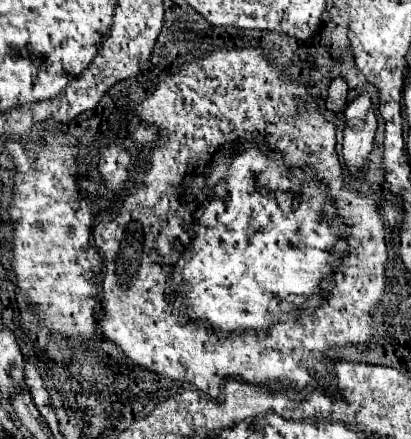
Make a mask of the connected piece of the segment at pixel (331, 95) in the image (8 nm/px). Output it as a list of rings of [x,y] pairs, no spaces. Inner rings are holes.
[[[334,78],[330,88],[328,88],[328,98],[326,98],[326,108],[332,112],[342,112],[346,104],[346,94],[348,94],[348,84],[344,78]]]

